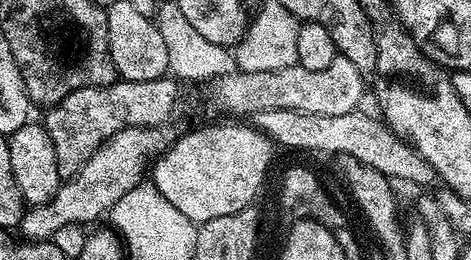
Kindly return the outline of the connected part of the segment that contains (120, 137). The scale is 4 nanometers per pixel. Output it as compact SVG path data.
M153 126L151 128L124 128L121 132L116 132L105 140L100 148L89 158L83 166L73 174L67 177L61 183L60 188L54 194L54 198L50 198L50 202L45 204L33 204L25 211L24 216L20 219L18 232L21 232L23 239L28 242L38 240L51 240L61 226L67 224L83 224L91 225L91 220L96 220L100 215L102 217L108 214L114 206L114 202L118 202L118 198L122 198L122 194L126 194L126 190L134 190L134 186L142 183L146 176L146 164L144 168L144 155L149 158L155 157L164 151L174 139L174 132L171 132L168 126Z

